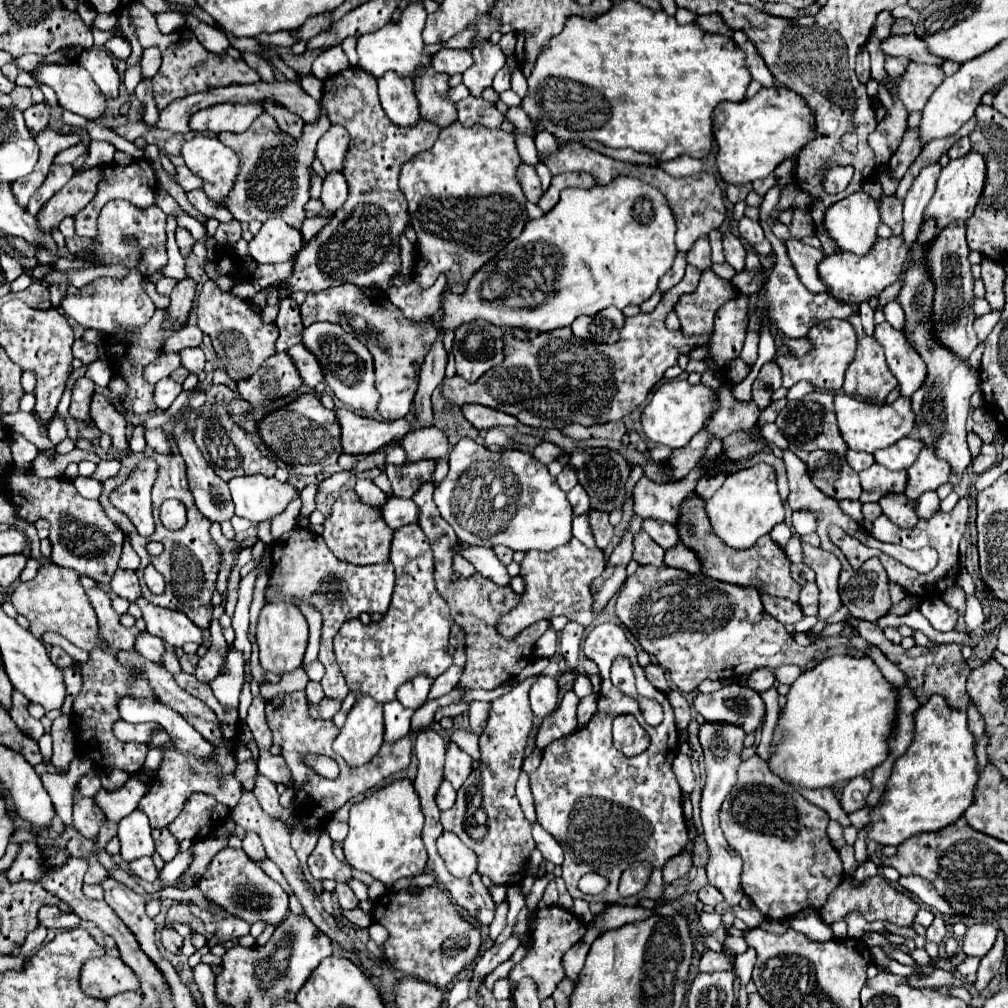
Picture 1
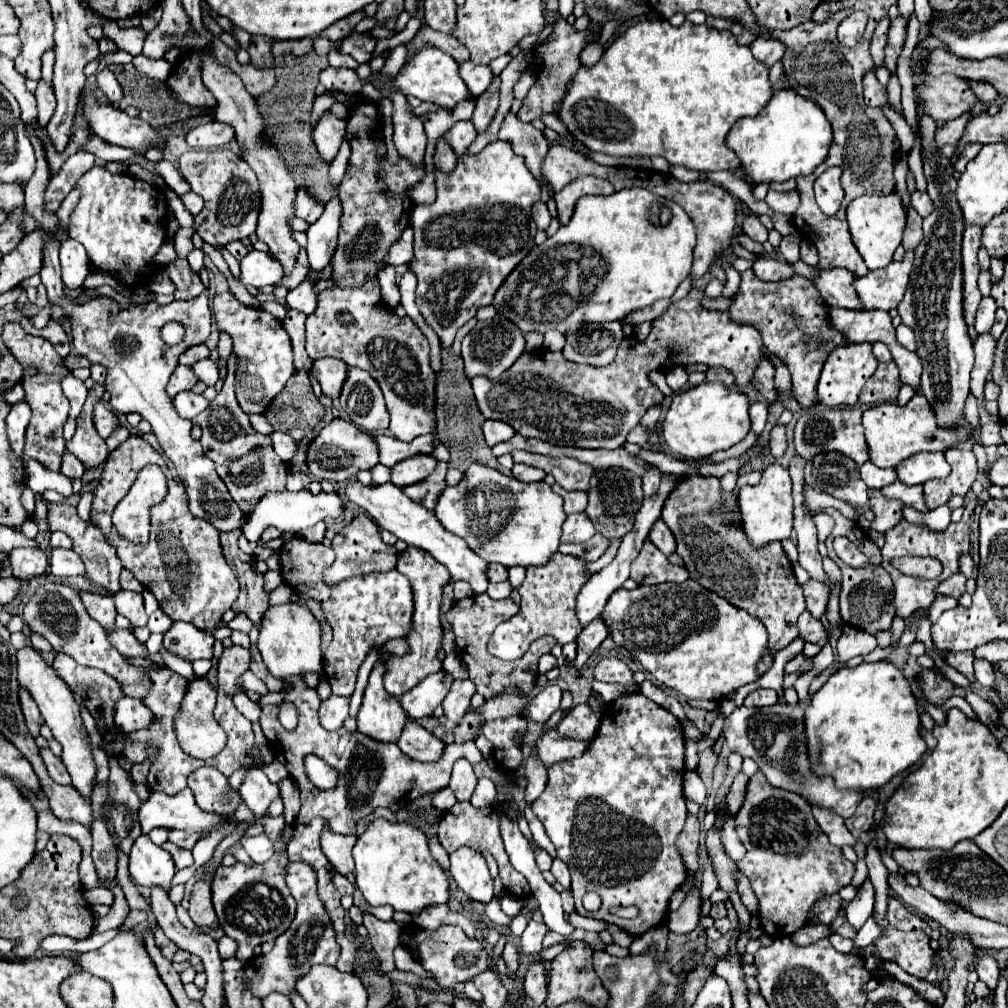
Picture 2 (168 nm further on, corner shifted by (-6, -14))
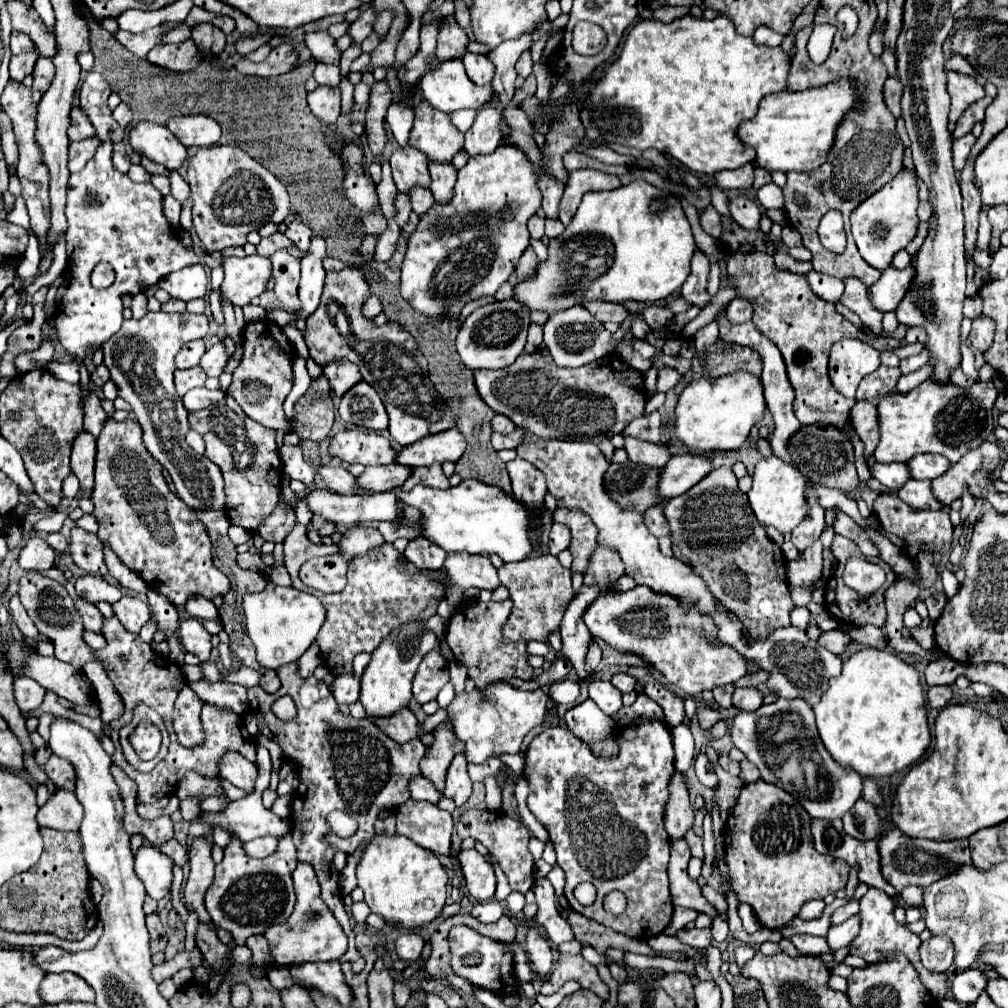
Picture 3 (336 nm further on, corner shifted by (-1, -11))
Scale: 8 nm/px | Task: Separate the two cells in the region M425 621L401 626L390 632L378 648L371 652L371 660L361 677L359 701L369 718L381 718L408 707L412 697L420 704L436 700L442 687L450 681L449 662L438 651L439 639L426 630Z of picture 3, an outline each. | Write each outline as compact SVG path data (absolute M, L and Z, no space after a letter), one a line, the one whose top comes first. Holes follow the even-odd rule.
M413 622L391 631L390 635L378 645L378 648L371 652L371 660L361 677L359 697L359 701L366 709L367 717L386 717L408 707L408 703L413 697L412 680L416 675L418 665L428 652L439 646L436 634L432 631L428 632L424 622Z
M438 647L424 656L412 680L412 696L420 704L436 700L442 687L450 681L449 662L442 658Z

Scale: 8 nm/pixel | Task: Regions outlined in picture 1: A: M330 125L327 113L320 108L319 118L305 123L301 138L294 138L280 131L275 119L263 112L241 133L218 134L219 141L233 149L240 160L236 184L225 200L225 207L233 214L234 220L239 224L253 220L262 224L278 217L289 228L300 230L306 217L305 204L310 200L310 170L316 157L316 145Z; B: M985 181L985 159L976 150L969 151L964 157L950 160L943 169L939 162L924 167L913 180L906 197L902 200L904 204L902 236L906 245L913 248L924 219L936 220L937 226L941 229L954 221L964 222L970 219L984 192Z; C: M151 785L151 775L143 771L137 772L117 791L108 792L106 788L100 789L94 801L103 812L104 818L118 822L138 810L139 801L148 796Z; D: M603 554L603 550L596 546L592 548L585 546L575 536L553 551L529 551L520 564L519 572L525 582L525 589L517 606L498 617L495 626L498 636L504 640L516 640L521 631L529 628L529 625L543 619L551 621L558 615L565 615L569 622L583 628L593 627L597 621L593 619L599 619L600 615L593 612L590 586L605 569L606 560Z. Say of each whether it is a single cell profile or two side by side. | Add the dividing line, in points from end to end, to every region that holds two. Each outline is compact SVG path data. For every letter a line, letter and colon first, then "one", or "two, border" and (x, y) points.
A: one
B: two, border (942, 169), (936, 180), (936, 187), (932, 197), (923, 211), (925, 218)
C: one
D: one

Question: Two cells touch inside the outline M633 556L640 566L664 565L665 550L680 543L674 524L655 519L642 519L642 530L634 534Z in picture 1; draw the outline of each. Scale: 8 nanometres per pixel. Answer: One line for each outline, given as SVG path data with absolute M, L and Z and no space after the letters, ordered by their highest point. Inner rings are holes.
M642 519L642 530L648 533L651 539L664 550L671 549L671 547L680 543L676 527L667 521Z
M641 530L634 534L633 538L633 556L640 566L652 565L661 567L664 565L665 550L661 548L648 533Z

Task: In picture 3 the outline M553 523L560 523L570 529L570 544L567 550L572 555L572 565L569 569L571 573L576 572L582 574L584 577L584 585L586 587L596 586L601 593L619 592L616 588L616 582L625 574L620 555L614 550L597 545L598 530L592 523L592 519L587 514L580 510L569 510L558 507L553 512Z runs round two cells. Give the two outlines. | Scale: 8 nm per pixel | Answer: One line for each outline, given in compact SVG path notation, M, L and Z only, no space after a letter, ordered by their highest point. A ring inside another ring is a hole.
M558 507L553 512L553 523L560 523L570 529L570 544L567 550L572 555L571 573L585 574L592 554L597 546L598 530L592 519L580 510Z
M597 545L583 574L586 587L596 586L601 593L619 592L616 582L625 574L620 555L614 550Z

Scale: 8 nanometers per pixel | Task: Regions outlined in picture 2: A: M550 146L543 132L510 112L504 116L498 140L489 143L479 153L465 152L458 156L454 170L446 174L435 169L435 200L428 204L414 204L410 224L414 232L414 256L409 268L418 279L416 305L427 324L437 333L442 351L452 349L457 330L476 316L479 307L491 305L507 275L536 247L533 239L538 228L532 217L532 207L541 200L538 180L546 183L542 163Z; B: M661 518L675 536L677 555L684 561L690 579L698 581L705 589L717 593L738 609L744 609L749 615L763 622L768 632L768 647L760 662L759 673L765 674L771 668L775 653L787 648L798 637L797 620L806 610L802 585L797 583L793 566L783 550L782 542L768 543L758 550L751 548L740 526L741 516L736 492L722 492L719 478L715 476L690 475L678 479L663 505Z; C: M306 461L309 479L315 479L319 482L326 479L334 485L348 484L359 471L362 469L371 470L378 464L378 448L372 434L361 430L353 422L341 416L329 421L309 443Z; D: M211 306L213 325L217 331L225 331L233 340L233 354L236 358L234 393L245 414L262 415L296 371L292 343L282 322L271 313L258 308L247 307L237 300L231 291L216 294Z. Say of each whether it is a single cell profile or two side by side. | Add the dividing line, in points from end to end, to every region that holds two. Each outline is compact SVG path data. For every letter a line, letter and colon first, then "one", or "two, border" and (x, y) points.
A: two, border (498, 140), (502, 139), (509, 143), (510, 147), (523, 158), (527, 170), (537, 180)
B: one
C: one
D: one

